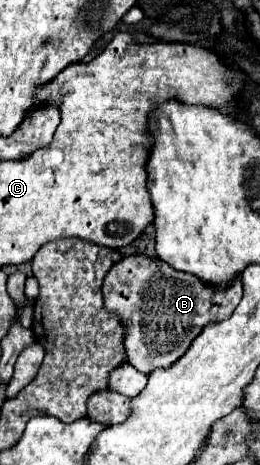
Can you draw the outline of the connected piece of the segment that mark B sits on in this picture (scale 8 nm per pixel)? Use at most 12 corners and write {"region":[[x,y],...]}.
{"region":[[157,257],[105,275],[103,307],[129,363],[173,365],[207,323],[239,305]]}

